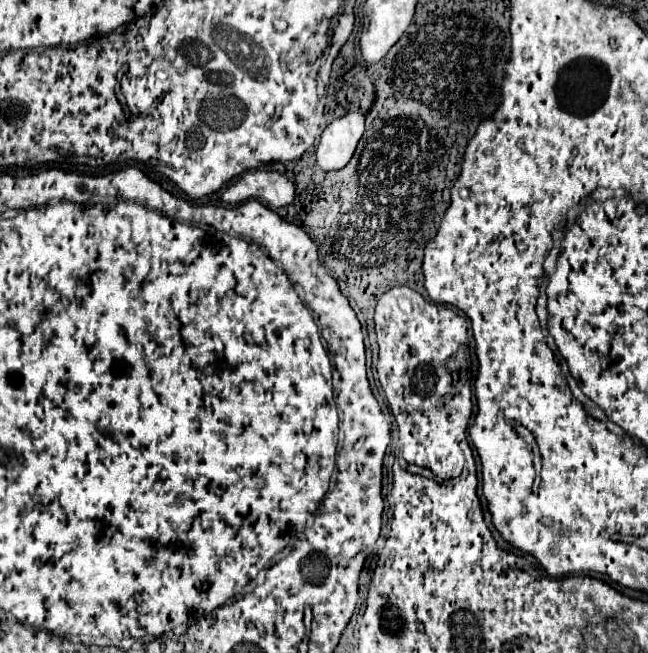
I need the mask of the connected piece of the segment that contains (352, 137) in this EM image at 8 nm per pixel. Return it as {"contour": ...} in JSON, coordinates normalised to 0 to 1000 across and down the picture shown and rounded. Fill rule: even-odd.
{"contour":[[[535,172],[529,181],[514,184],[495,205],[489,224],[489,254],[505,263],[535,254],[560,202],[563,178],[554,172]]]}

